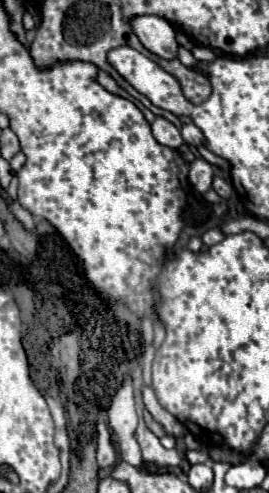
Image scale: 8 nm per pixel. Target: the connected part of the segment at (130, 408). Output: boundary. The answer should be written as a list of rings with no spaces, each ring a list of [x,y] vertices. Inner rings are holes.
[[[125,377],[121,387],[115,391],[109,407],[109,423],[113,431],[117,433],[115,445],[119,451],[121,461],[127,461],[129,465],[141,467],[141,451],[137,447],[135,439],[135,427],[137,427],[137,413],[135,413],[135,401],[133,401],[133,379]]]

